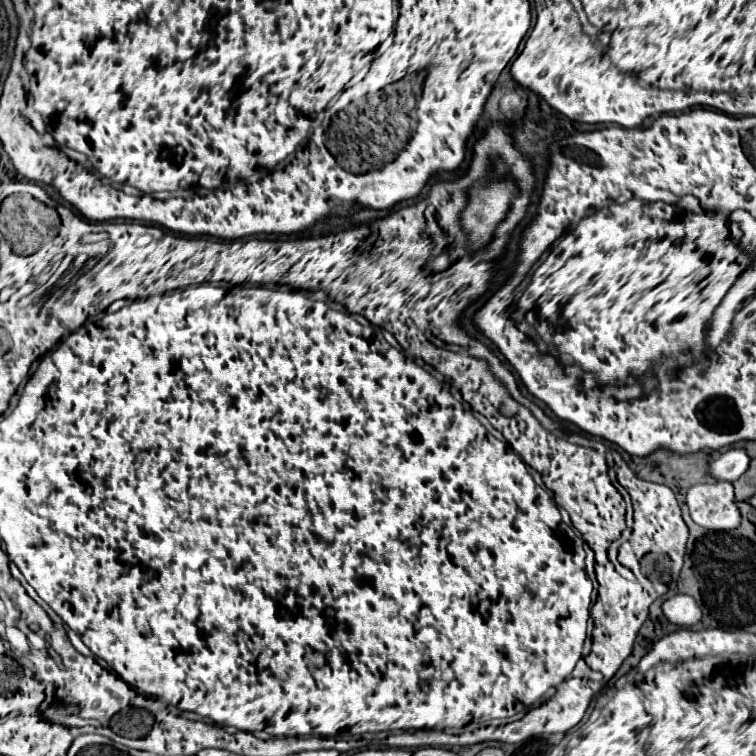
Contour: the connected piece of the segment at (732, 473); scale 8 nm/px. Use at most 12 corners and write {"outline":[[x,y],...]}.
{"outline":[[729,449],[711,463],[721,481],[739,479],[749,467],[747,449]]}

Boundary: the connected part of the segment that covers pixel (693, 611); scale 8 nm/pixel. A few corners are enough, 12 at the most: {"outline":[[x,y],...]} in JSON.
{"outline":[[689,595],[669,597],[663,613],[671,623],[691,627],[703,617]]}

